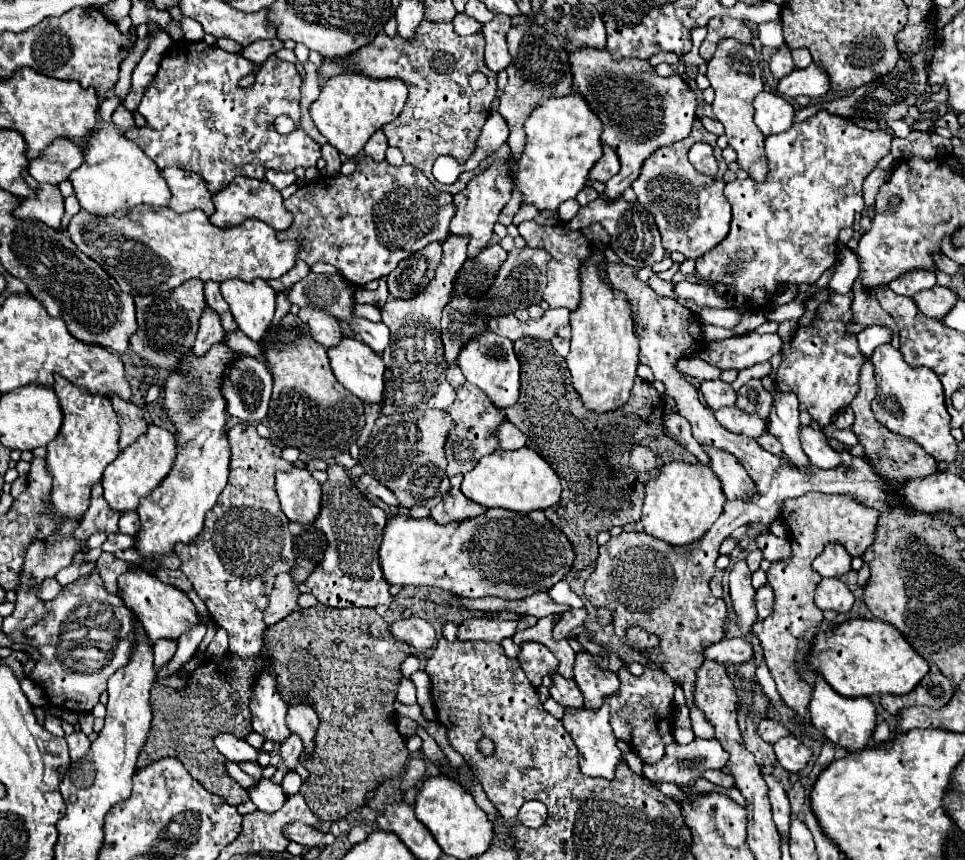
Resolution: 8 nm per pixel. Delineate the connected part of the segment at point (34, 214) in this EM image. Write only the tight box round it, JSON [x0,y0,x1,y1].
[14,172,64,228]

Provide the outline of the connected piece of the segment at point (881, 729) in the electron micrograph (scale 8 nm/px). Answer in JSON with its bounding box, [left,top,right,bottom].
[874,722,892,746]

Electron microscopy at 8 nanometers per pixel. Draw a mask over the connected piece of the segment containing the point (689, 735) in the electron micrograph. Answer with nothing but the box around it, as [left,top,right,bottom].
[672,725,695,744]

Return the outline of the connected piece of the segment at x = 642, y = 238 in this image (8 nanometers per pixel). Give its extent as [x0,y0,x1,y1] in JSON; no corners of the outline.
[566,196,666,268]

